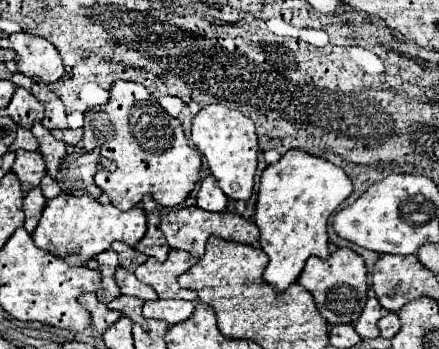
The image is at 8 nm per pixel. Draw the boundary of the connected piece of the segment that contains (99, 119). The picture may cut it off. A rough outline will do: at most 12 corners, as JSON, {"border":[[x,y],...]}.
{"border":[[141,83],[85,113],[95,185],[121,211],[181,205],[201,157]]}

